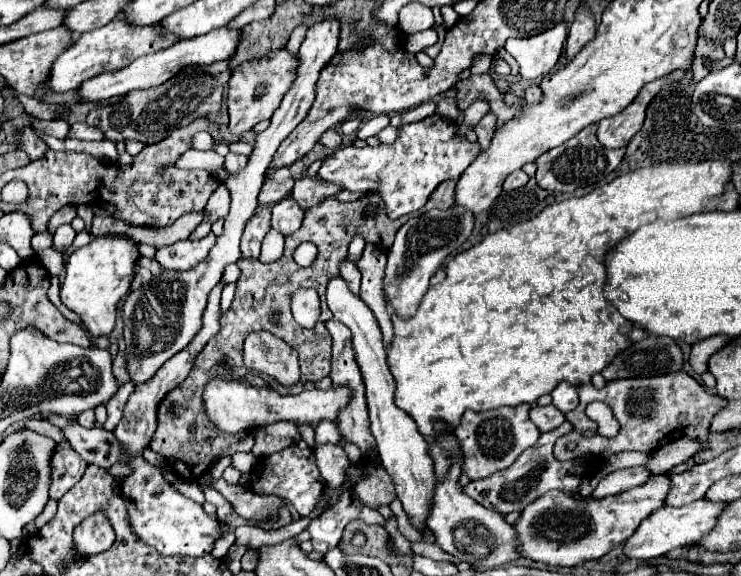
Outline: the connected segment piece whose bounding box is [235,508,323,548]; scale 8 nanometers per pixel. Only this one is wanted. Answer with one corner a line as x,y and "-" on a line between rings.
315,508
313,514
309,514
307,518
301,518
301,520
295,520
291,522
289,526
285,528
277,528
277,530
261,530
257,526
239,526
235,528
235,536
237,536
237,544
249,544
253,548
259,548
259,546
265,546
265,544
275,544
279,540
287,540
287,538
293,538
297,534
301,534
311,520
315,520
319,514
323,512
323,508

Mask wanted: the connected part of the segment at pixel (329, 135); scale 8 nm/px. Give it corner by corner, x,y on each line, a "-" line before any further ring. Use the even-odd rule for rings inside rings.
327,130
321,138
319,138
319,144
321,146
327,146
327,148
339,148
342,144
341,134
337,130

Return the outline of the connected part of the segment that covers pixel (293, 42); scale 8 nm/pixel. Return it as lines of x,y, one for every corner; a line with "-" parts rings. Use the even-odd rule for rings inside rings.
298,26
291,34
290,39
288,43
286,44
287,50
289,52
293,52
294,54
297,54
299,51
299,48
305,38
307,32
307,27
305,26

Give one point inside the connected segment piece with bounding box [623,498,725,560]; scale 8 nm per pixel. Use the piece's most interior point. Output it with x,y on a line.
667,528

